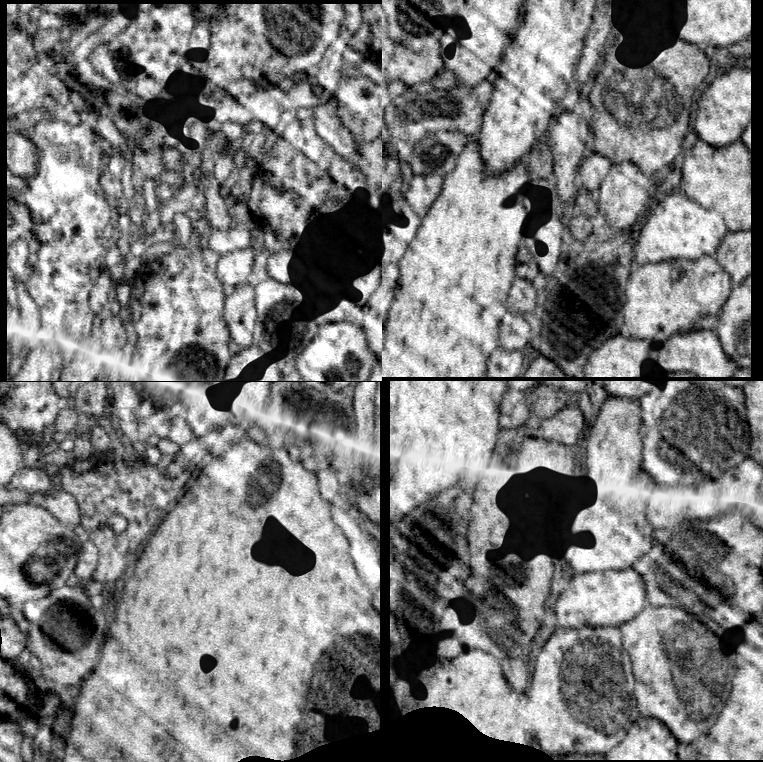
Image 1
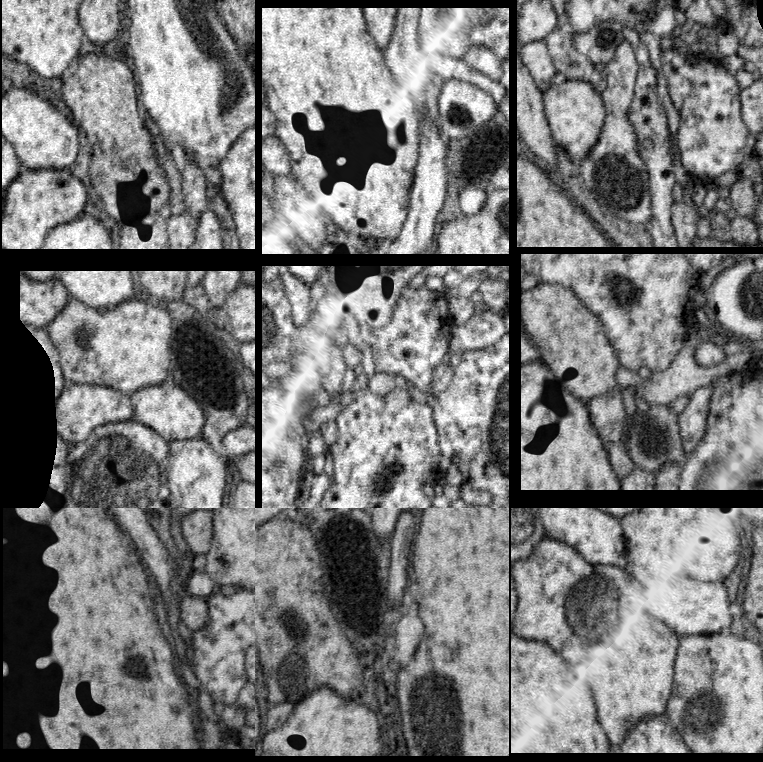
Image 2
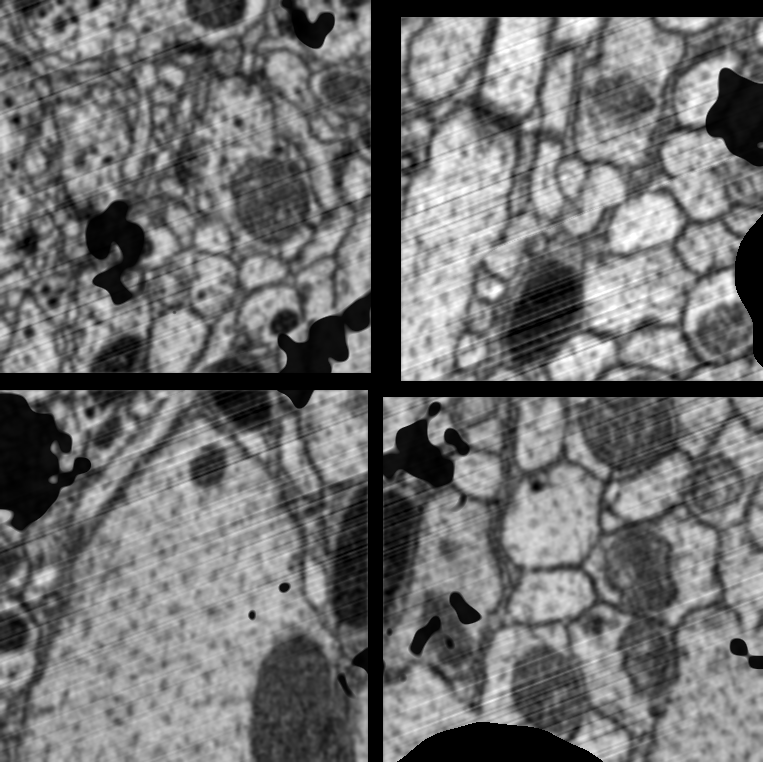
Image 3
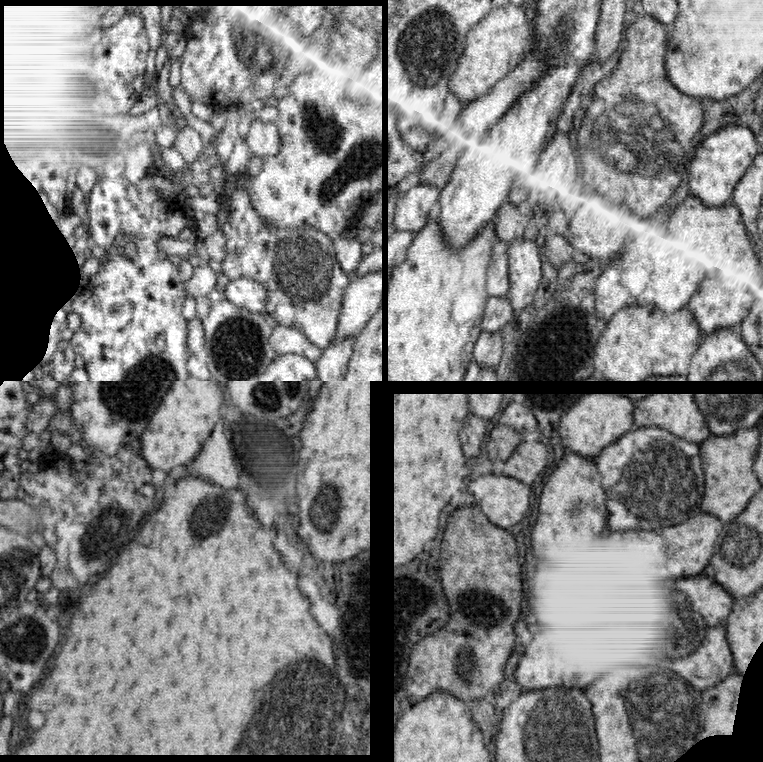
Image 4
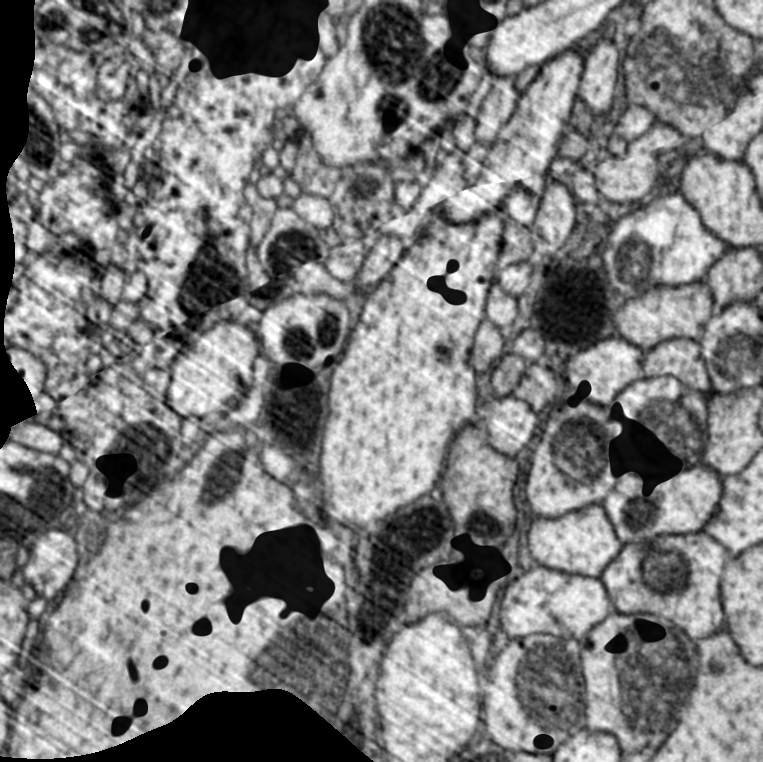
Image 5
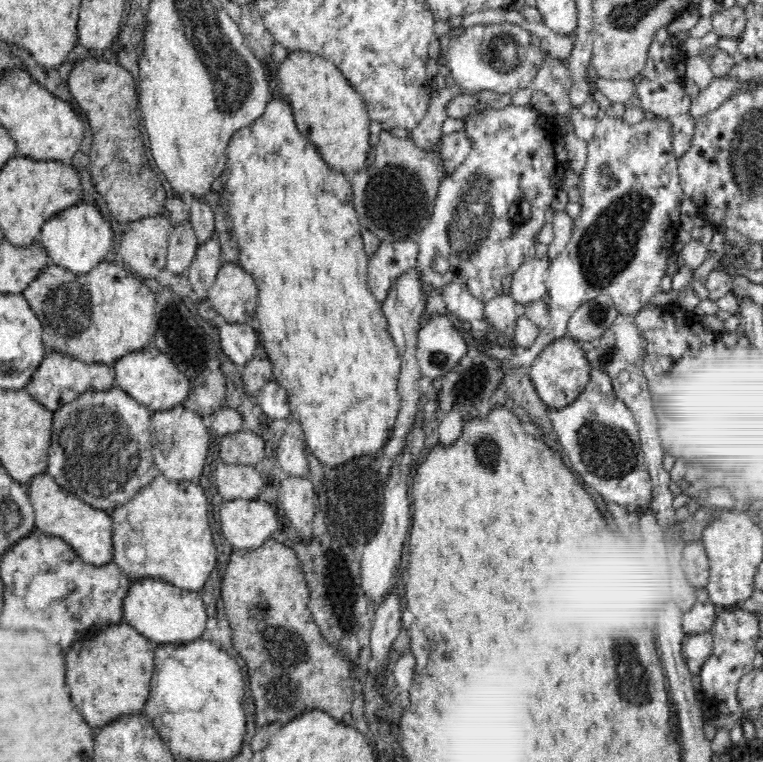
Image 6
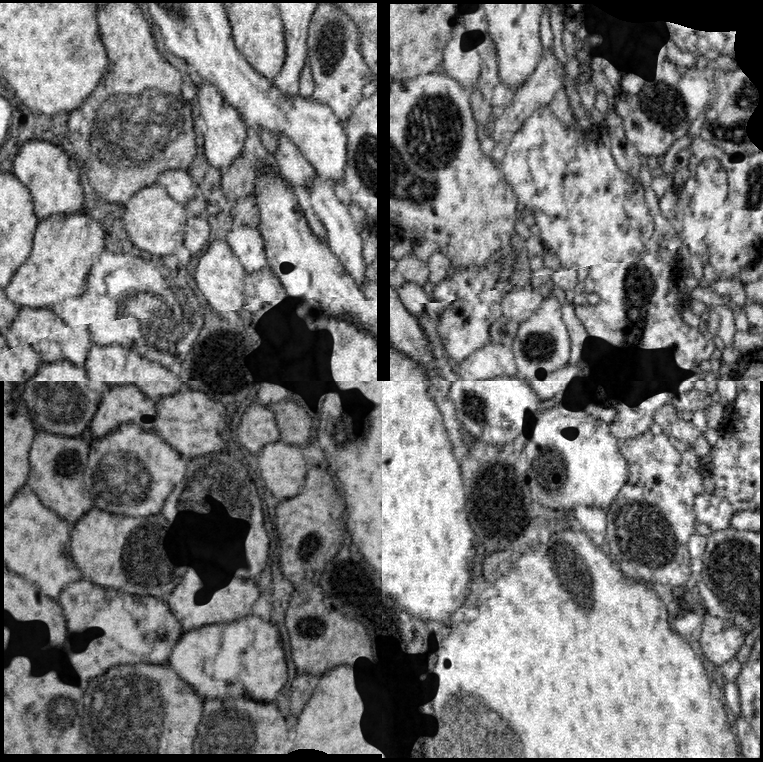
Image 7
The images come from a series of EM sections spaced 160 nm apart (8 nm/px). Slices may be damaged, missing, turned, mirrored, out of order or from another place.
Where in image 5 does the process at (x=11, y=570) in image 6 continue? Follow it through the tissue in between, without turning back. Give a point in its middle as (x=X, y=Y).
(x=677, y=578)

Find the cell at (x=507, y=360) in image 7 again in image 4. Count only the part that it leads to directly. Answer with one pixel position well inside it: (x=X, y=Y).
(x=284, y=340)

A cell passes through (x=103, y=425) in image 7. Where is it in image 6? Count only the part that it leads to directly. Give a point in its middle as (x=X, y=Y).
(x=61, y=379)

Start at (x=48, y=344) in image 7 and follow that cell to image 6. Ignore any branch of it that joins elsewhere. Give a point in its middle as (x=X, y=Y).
(x=11, y=269)

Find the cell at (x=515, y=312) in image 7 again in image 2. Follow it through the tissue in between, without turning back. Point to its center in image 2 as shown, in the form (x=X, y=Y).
(x=539, y=18)

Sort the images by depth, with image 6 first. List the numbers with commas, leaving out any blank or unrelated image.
6, 2, 3, 1, 4, 5, 7

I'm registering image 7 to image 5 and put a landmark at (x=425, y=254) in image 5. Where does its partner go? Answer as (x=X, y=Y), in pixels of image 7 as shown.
(x=366, y=321)

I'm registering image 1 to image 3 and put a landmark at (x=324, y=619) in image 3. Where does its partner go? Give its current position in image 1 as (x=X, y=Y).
(x=396, y=616)

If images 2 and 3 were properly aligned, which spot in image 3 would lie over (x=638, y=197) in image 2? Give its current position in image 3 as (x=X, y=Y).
(x=90, y=442)

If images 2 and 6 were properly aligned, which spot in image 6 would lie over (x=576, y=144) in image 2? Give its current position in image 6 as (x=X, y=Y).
(x=562, y=413)

